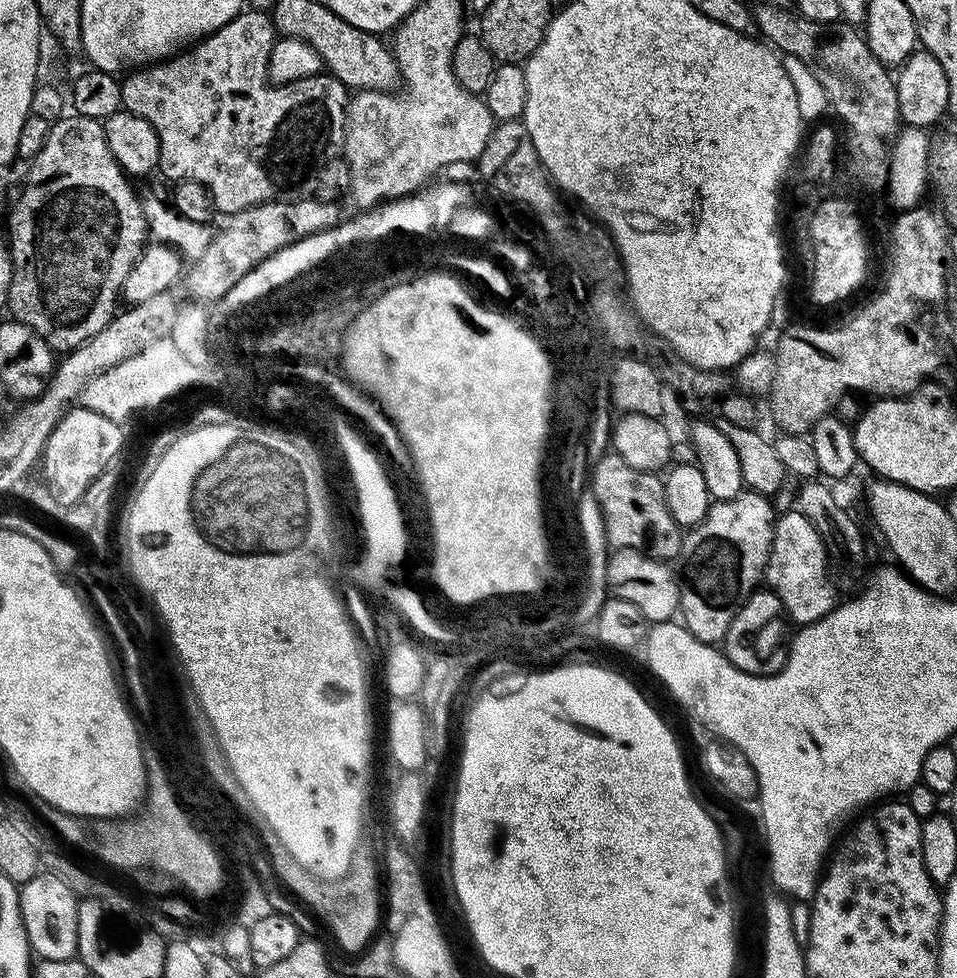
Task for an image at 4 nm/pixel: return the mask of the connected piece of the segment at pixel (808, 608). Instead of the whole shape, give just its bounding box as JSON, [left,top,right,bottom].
[765,510,838,626]

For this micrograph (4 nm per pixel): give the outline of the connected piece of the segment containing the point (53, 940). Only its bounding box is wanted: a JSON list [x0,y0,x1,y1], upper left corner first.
[19,870,78,962]

